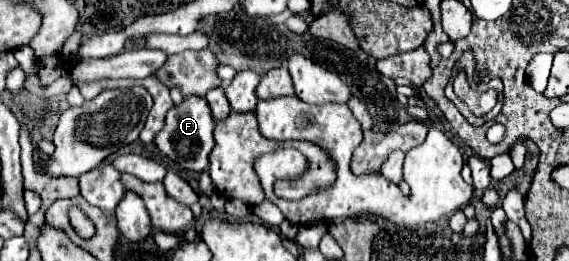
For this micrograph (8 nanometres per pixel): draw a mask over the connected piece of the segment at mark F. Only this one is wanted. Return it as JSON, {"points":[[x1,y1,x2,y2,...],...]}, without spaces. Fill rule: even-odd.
{"points":[[184,97,184,101,180,105,174,105,164,119,164,127,156,133,154,137,154,145,172,161,180,163,184,169,202,173,208,167,208,155,214,147,214,139,212,139,212,129,214,129,214,117,212,111,206,103,204,97]]}

